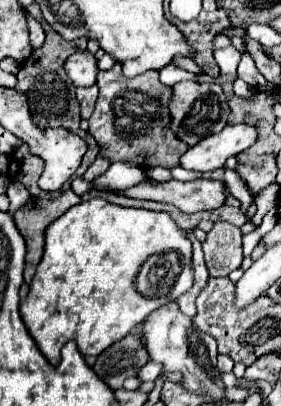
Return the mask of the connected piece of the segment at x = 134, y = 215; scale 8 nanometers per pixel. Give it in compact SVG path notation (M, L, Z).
M92 197L90 201L82 201L70 207L62 217L58 217L46 229L46 245L44 257L36 267L36 275L30 283L30 293L20 305L24 311L24 325L28 333L34 337L38 349L50 363L58 363L60 349L66 341L74 339L82 355L100 355L112 343L124 339L136 325L140 325L152 311L164 305L164 299L144 297L136 289L136 275L142 263L154 253L178 251L180 255L180 279L184 279L184 291L194 285L192 271L192 241L184 235L184 231L176 225L176 221L164 211L148 211L134 207L120 207L102 197Z

